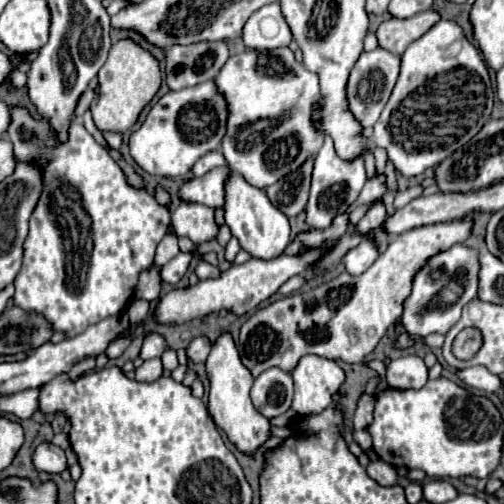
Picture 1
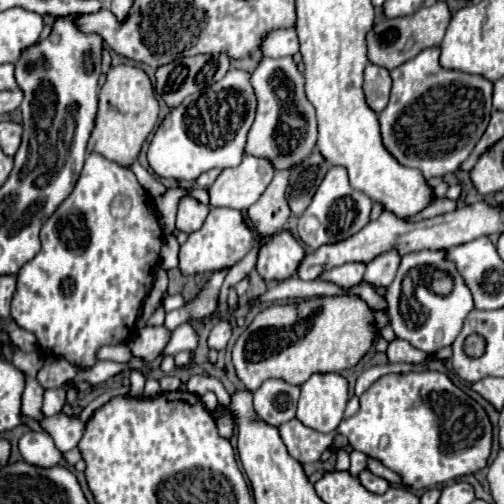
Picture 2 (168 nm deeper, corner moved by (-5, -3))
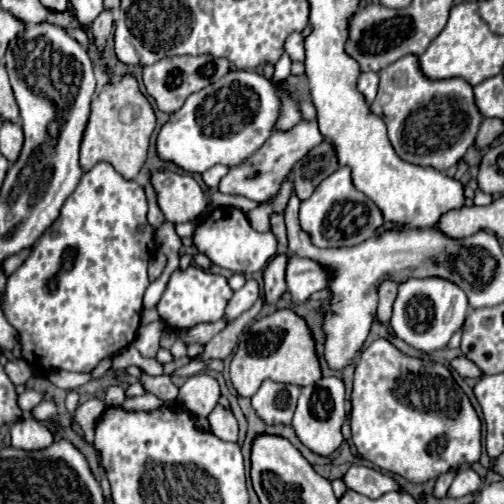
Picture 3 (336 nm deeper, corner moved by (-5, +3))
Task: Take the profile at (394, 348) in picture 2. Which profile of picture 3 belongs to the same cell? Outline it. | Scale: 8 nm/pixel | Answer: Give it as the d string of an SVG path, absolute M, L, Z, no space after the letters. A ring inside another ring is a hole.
M456 357L456 359L452 361L452 367L454 367L462 377L466 377L466 379L480 379L480 377L484 375L482 369L476 367L472 361L468 361L466 357Z

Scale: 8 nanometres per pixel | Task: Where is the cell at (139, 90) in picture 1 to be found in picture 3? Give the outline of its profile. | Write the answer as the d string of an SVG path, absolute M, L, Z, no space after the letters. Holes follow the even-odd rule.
M126 75L120 83L106 83L92 99L90 119L84 129L82 145L80 145L80 167L82 171L90 171L96 163L110 163L124 179L136 179L140 173L146 153L148 141L156 127L154 111L148 99L140 93L136 79Z

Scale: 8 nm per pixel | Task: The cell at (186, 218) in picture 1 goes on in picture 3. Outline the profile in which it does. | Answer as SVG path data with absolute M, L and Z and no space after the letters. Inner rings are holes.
M152 171L150 185L156 193L158 207L166 221L172 223L194 221L208 205L204 191L188 173Z

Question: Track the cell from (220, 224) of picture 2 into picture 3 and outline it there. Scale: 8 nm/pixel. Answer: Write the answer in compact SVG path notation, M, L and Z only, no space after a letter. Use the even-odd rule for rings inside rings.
M218 207L210 215L206 215L194 233L194 243L198 251L204 253L212 263L242 275L262 271L278 253L278 241L272 231L258 233L256 229L252 229L246 215L236 207Z

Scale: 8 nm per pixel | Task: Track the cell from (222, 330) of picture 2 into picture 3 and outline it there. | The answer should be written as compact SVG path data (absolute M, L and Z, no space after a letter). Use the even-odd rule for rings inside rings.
M248 279L246 285L240 291L236 291L234 297L230 299L230 303L226 307L226 319L234 321L238 315L242 315L244 311L248 311L256 303L258 295L260 295L258 283L254 279Z

